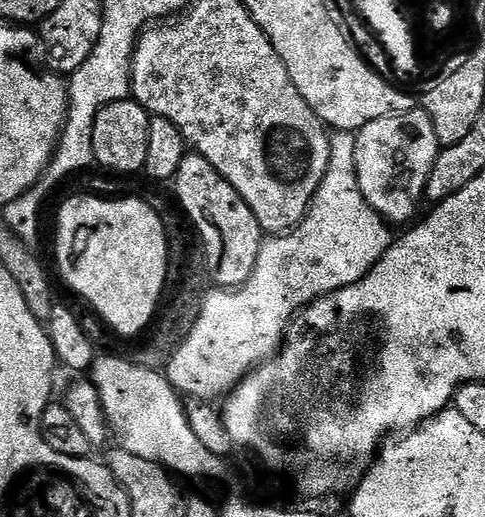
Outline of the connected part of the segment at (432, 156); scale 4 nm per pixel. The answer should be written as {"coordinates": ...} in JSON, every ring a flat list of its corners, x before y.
{"coordinates":[[415,106,411,112,394,112,391,116,376,118,368,122,368,126,359,128,356,133,356,174,360,191,372,210,376,210,391,225,408,223,417,214,418,203,423,203,428,174,432,172,439,151,436,130,432,130,432,118,428,118,421,106]]}

